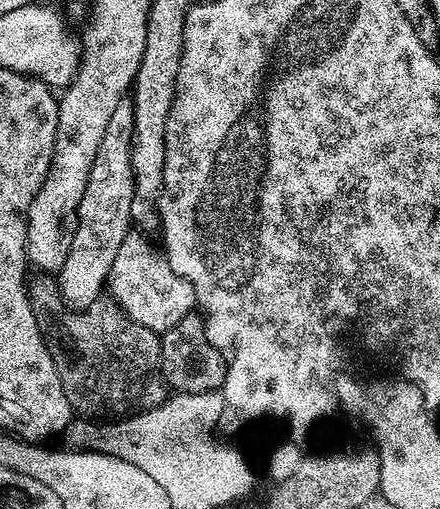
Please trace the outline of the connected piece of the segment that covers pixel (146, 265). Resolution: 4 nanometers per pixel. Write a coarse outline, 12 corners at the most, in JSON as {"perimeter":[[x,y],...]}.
{"perimeter":[[144,231],[125,235],[106,285],[161,335],[197,308],[192,284]]}

